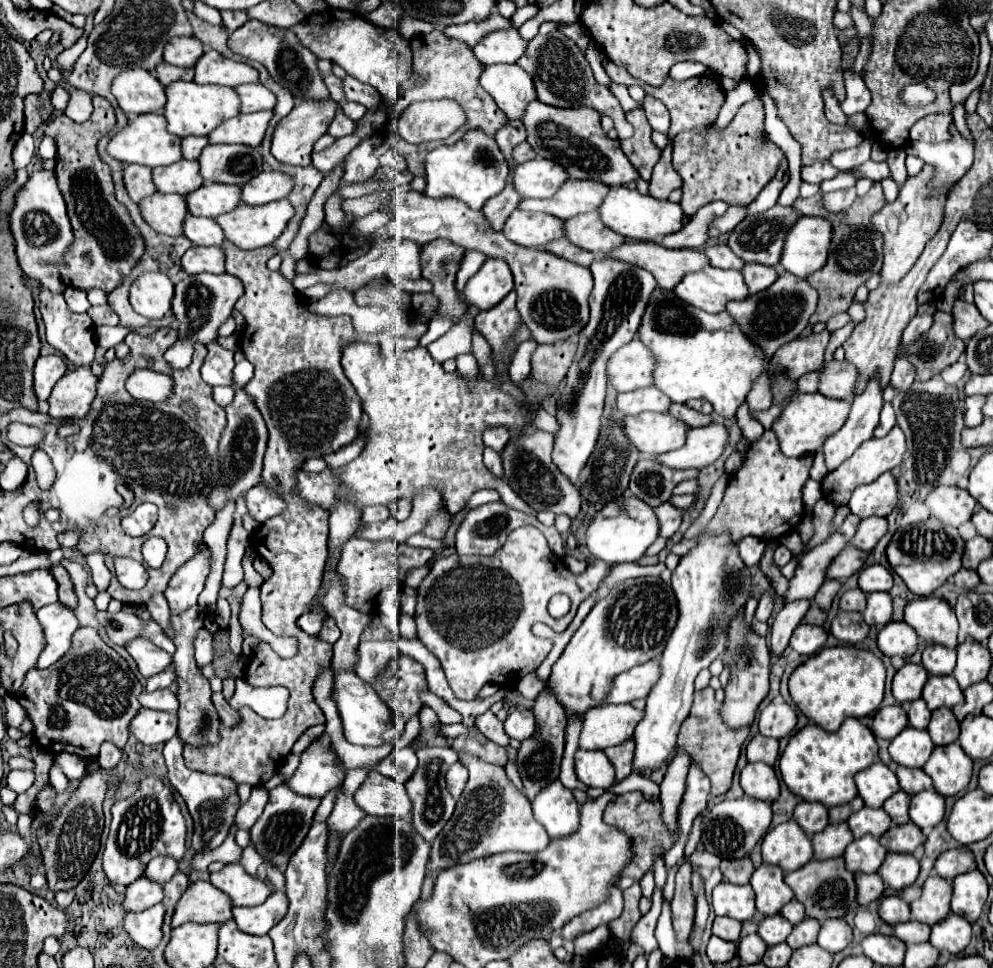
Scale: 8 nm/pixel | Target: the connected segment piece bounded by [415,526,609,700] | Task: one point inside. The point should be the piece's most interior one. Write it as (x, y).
(475, 614)

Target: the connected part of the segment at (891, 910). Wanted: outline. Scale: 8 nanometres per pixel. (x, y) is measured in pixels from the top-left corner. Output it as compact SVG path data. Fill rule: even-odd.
M887 896L881 900L879 906L879 916L887 924L899 924L899 922L909 922L911 920L911 910L909 904L901 896Z

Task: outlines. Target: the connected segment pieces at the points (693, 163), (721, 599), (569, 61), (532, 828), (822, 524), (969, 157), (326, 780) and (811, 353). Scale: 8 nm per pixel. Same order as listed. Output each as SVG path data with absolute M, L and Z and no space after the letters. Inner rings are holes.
M753 98L743 104L727 128L705 126L703 130L687 130L675 136L673 168L683 178L681 206L687 216L693 216L703 204L723 200L727 204L751 204L757 194L775 176L781 160L779 148L765 132L763 100Z
M703 532L699 540L699 546L683 556L679 566L673 570L671 586L677 598L679 620L661 656L663 674L647 696L643 722L635 728L633 770L639 774L647 768L657 770L675 752L679 728L689 716L693 704L693 680L699 670L709 668L709 664L723 654L727 624L751 596L749 568L739 558L737 548L733 550L731 538L727 534L707 536L707 532Z
M555 30L547 36L537 34L531 42L529 48L525 52L525 56L517 62L533 80L535 80L535 88L537 88L537 96L543 104L549 106L559 106L559 108L579 108L579 106L591 106L597 112L609 116L615 124L615 130L619 134L619 140L629 136L629 122L625 120L625 112L619 104L619 100L607 90L607 86L601 86L595 76L593 70L589 66L589 62L585 60L583 52L577 48L577 44L567 38L563 32Z
M461 756L463 764L469 770L469 782L457 802L457 808L451 820L445 824L441 834L433 842L431 862L427 866L429 872L451 868L455 864L493 856L499 852L541 852L549 844L547 832L533 818L531 802L523 794L523 790L515 788L507 778L505 768L487 764L483 760L475 760L473 756Z
M821 498L815 504L813 514L815 514L815 536L809 542L809 548L815 548L817 544L821 544L833 532L833 528L831 528L831 516L835 514L835 506L831 502L827 502L827 500Z
M951 122L951 138L939 144L909 142L909 154L923 158L923 162L933 164L935 170L935 186L947 186L959 180L973 164L973 140L965 138Z
M317 738L301 754L301 762L287 784L297 794L323 798L329 790L339 786L343 778L345 774L341 772L333 750L329 746L323 746L321 738Z
M823 330L819 334L809 334L809 336L799 336L791 340L789 344L783 344L779 352L775 352L773 362L781 364L791 378L799 378L811 370L819 370L823 366L823 352L829 342L831 332Z

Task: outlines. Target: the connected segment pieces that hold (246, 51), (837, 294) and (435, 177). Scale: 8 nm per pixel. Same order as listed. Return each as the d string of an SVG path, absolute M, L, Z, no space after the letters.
M247 20L241 28L233 30L229 40L227 40L227 46L229 50L233 50L235 54L241 54L249 60L257 60L261 62L269 76L281 84L283 88L291 90L297 88L301 92L303 98L311 98L311 100L325 100L329 98L329 92L319 76L319 70L315 66L315 56L311 54L311 50L307 50L299 38L295 36L293 30L287 30L287 28L277 28L277 26L269 26L269 24L263 24L259 20Z
M875 182L873 188L865 194L855 198L855 202L841 212L829 212L823 208L823 200L821 194L815 194L811 198L799 198L793 204L803 216L823 216L827 220L831 220L833 224L833 238L831 238L831 252L829 252L829 260L827 264L819 270L813 272L809 280L809 284L819 292L819 306L815 313L809 319L808 325L815 325L818 322L827 322L833 314L837 312L847 312L855 290L867 282L873 274L881 272L883 266L883 240L879 236L879 232L875 232L871 228L871 216L885 206L885 196L881 190L881 184Z
M469 132L467 138L463 138L461 142L455 142L453 146L439 146L439 148L431 150L427 154L425 168L427 168L427 176L425 176L427 178L427 188L425 188L427 196L431 196L431 198L457 198L475 210L481 210L483 204L491 196L497 196L505 188L507 176L509 176L509 164L505 160L505 156L499 152L495 140L489 136L483 136L483 132Z

